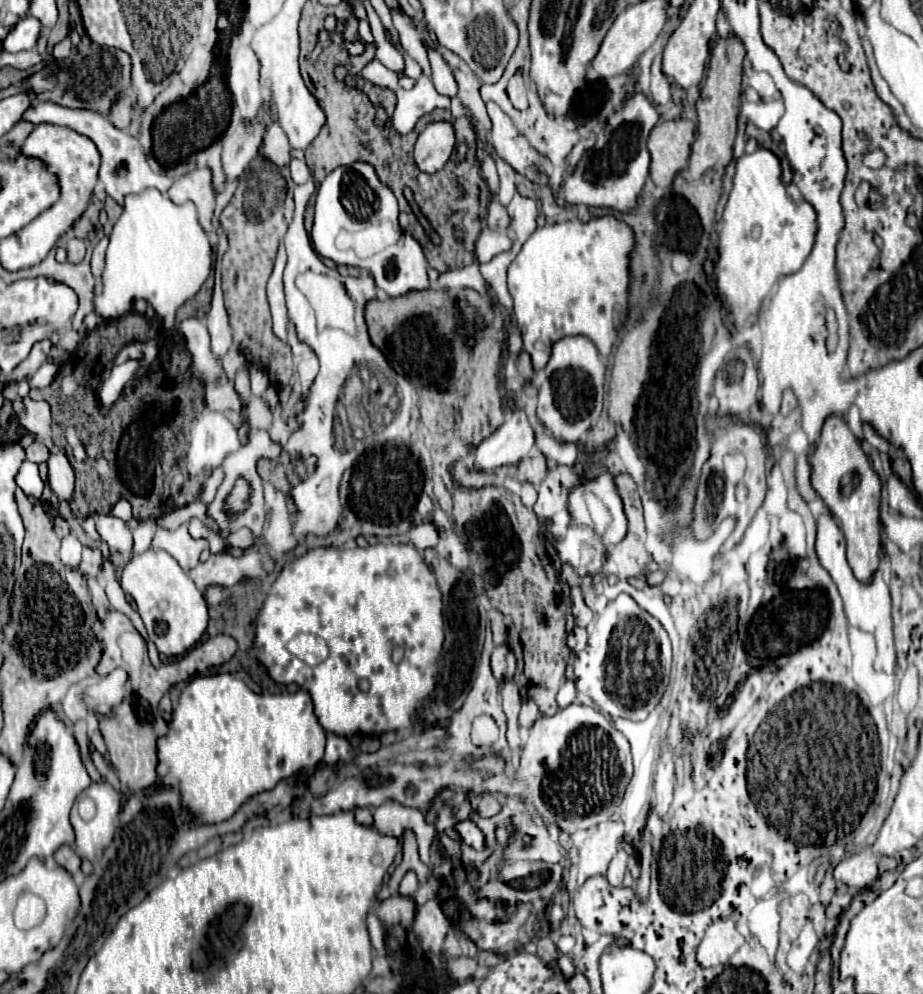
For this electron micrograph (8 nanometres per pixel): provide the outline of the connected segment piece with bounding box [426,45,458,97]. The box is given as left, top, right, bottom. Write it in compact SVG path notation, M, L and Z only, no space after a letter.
M426 45L426 51L428 51L428 59L430 59L430 69L432 69L432 83L436 87L438 93L442 95L448 95L448 97L454 97L458 87L456 87L456 81L452 77L452 71L448 67L448 63L444 61L444 57L434 51L430 45Z

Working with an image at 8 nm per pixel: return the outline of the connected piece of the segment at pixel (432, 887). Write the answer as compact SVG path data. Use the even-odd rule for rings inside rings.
M432 875L424 885L418 887L418 891L414 893L414 901L416 905L424 905L428 899L434 899L436 897L436 891L438 891L438 879Z

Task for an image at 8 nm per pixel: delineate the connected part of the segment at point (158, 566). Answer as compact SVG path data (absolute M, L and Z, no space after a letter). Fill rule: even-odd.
M148 549L146 553L134 555L122 571L120 585L124 593L134 599L136 611L144 621L148 639L156 645L160 653L168 657L182 655L192 649L204 635L208 625L206 601L194 581L188 577L188 573L184 573L178 561L166 555L166 551Z

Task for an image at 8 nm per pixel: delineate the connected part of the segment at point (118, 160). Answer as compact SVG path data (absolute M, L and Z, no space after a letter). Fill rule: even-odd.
M42 101L42 103L36 103L34 107L30 107L30 109L26 111L24 121L30 121L30 123L34 123L34 125L40 125L40 123L64 125L64 127L70 127L70 129L74 129L74 131L90 137L90 139L96 143L96 147L98 147L98 151L100 151L100 155L102 155L100 181L104 183L106 193L108 193L118 205L124 203L124 197L126 197L126 195L142 193L142 191L148 189L148 187L156 187L156 189L160 189L160 191L164 193L166 187L170 187L170 183L172 183L170 177L156 175L156 173L150 169L140 141L138 141L136 137L132 137L128 131L116 129L106 115L94 115L94 111L78 111L78 109L68 109L68 107L56 105L56 103L52 103L52 101Z

